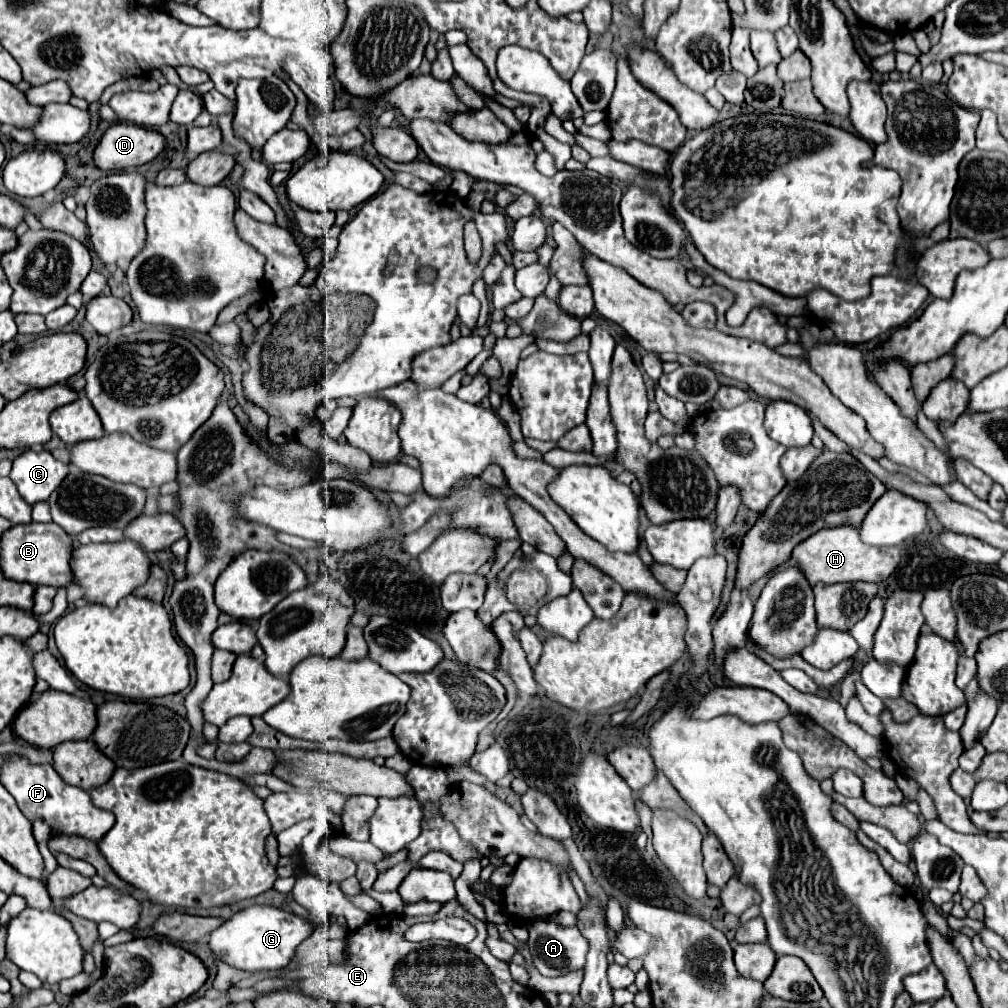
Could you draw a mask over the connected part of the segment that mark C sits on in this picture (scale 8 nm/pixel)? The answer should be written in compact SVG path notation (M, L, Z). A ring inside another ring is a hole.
M25 450L21 456L13 460L9 478L15 482L25 502L33 506L35 502L47 500L67 474L69 466L61 460L55 460L51 452Z

